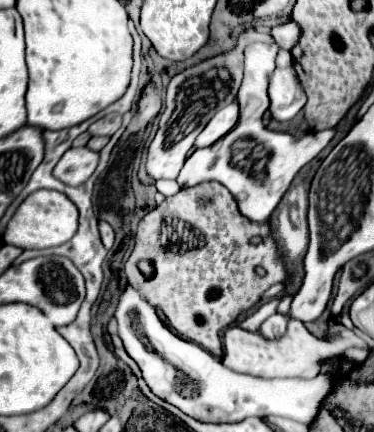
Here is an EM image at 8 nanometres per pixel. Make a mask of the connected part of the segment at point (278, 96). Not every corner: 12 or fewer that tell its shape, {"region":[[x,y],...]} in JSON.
{"region":[[289,55],[269,81],[269,111],[291,121],[307,103]]}

